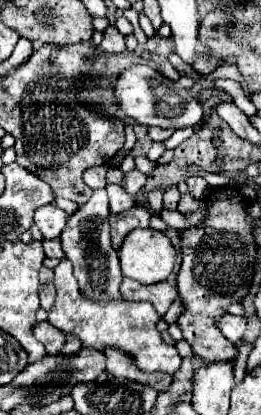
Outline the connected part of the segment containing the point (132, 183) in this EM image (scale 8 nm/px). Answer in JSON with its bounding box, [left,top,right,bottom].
[123,168,147,196]

